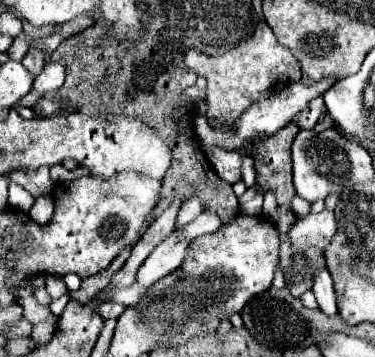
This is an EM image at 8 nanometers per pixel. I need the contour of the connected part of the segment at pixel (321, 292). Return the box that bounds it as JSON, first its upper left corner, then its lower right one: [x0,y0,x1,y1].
[313,269,337,315]

